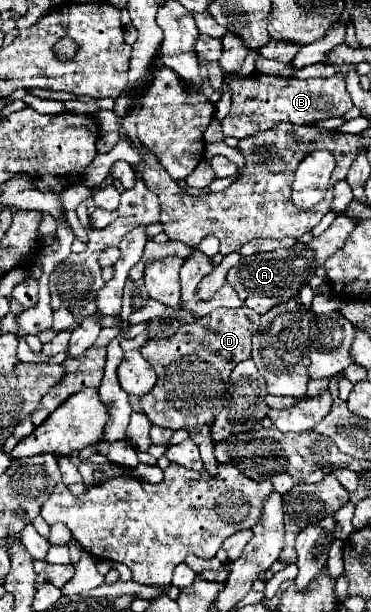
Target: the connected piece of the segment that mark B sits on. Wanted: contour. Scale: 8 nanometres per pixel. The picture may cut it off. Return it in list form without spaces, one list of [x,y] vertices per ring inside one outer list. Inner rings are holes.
[[[254,73],[254,97],[232,97],[232,109],[222,121],[222,131],[226,137],[244,139],[276,127],[278,123],[310,125],[330,117],[342,117],[352,107],[352,99],[346,91],[346,77],[336,73],[328,79],[292,79],[292,77],[272,77],[264,73]]]

